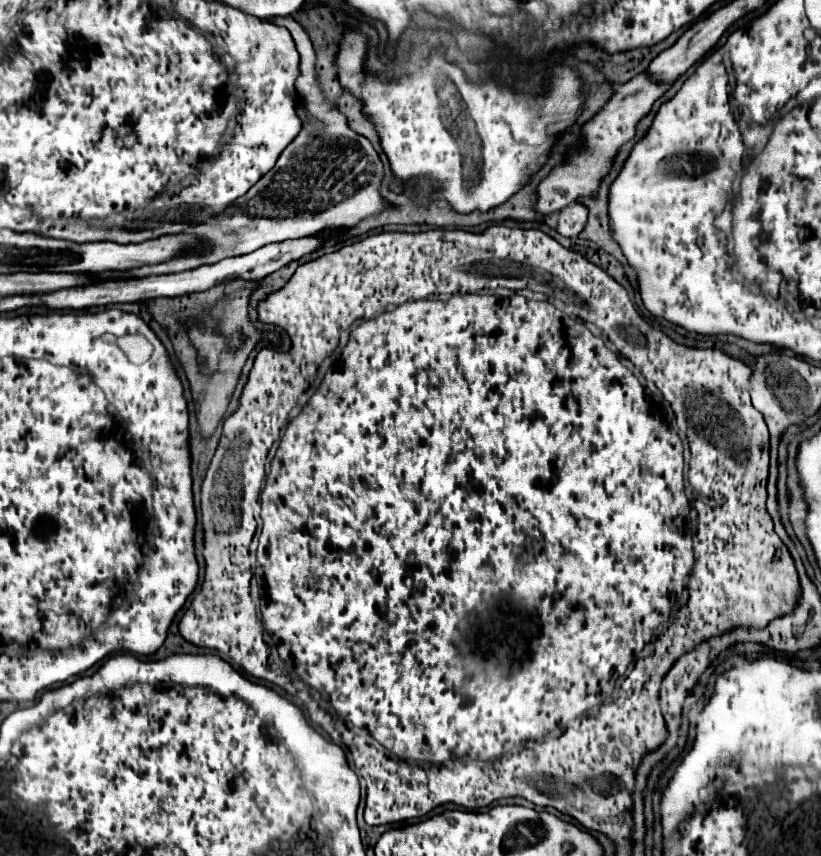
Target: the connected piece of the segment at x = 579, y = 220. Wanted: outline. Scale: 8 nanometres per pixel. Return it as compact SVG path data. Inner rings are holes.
M572 202L568 204L568 208L562 208L558 214L558 232L566 238L578 236L588 220L588 206L580 204L580 202Z

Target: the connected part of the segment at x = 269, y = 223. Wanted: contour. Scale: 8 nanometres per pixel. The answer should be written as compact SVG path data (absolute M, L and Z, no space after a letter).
M290 16L272 20L278 26L286 26L300 52L300 80L296 80L296 106L302 116L302 132L280 154L276 166L264 174L242 198L236 200L236 210L244 210L248 216L238 216L240 232L236 232L236 246L214 248L206 258L186 254L170 262L152 266L152 276L172 274L196 268L200 264L212 264L230 254L248 254L270 242L282 242L288 238L302 238L316 234L326 226L356 226L368 216L378 216L390 208L380 196L384 180L384 164L368 138L356 134L336 102L330 102L316 76L316 52L306 30Z

